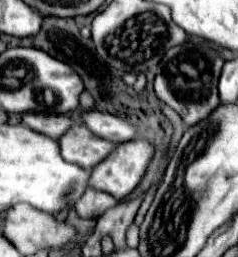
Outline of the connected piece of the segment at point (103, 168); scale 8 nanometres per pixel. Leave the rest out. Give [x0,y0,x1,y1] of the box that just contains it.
[89,137,153,201]

